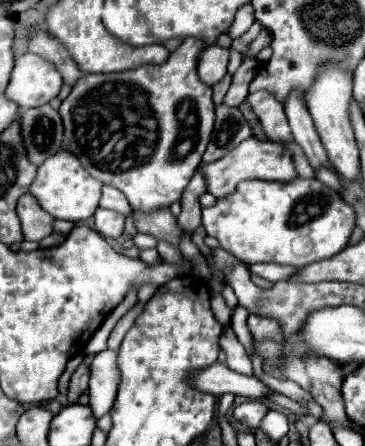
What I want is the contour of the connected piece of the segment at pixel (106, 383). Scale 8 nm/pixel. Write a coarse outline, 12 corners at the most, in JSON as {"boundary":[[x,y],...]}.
{"boundary":[[100,352],[90,366],[90,406],[110,412],[118,390],[116,352]]}

